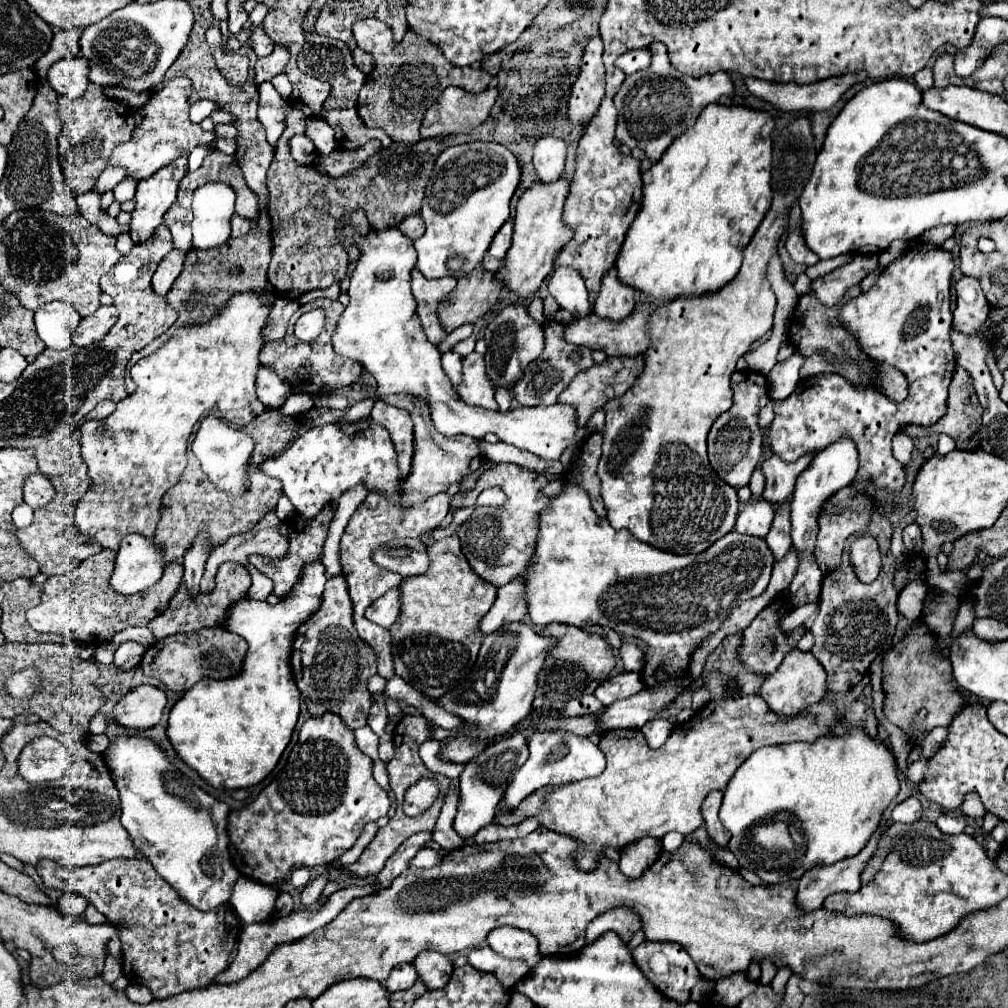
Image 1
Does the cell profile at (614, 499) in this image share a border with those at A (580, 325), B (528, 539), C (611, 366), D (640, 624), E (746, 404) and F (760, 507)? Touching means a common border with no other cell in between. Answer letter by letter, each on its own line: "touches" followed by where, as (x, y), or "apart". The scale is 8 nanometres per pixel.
A: touches (646, 331)
B: apart
C: touches (630, 385)
D: touches (662, 549)
E: touches (709, 432)
F: touches (736, 517)

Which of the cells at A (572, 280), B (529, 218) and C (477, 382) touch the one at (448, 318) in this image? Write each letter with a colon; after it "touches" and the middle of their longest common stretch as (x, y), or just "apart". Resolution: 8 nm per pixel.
A: apart
B: touches (498, 280)
C: apart

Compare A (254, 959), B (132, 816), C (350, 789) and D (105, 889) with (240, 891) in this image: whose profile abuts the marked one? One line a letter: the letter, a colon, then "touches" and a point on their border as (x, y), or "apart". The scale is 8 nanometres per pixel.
A: touches (257, 922)
B: touches (232, 888)
C: touches (257, 880)
D: touches (235, 913)

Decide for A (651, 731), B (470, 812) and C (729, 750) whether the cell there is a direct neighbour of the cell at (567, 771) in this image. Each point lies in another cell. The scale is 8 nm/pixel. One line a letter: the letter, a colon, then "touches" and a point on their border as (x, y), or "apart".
A: apart
B: touches (520, 767)
C: touches (566, 783)

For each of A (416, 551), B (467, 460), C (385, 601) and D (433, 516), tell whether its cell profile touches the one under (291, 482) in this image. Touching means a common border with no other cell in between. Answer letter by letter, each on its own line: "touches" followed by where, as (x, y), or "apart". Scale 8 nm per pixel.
A: apart
B: touches (401, 489)
C: apart
D: touches (385, 497)

